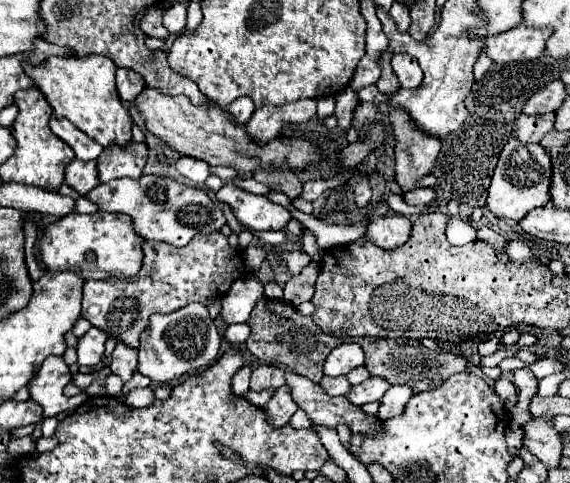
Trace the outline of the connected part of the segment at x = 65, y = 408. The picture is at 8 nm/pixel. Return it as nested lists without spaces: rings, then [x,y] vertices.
[[[49,356],[41,368],[37,370],[33,382],[29,384],[31,398],[43,406],[47,416],[55,416],[61,412],[73,412],[83,404],[83,396],[67,398],[63,394],[65,386],[71,382],[69,366],[61,356]]]

